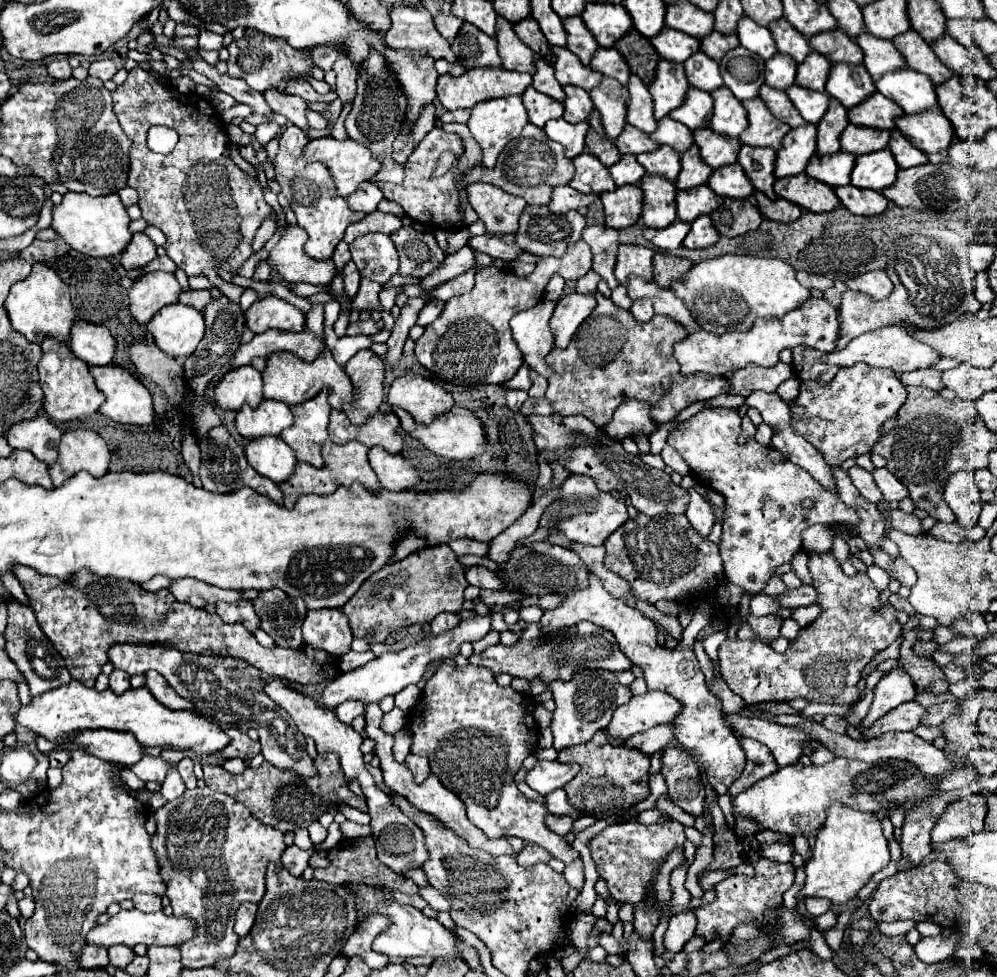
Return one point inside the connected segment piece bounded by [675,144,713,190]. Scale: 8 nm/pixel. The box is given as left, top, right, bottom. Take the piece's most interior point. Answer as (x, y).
(695, 172)

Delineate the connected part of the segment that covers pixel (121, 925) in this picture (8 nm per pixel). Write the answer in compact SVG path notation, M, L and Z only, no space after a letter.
M121 910L117 916L113 916L107 924L103 926L95 926L89 934L87 934L87 942L91 944L101 944L105 948L113 946L113 944L125 944L129 948L133 948L135 944L145 944L145 946L179 946L185 940L191 940L195 936L197 924L195 920L191 920L189 916L167 916L165 912L151 912L145 914L141 910Z

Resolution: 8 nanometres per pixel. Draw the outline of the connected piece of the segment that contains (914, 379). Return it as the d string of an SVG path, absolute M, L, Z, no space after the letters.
M925 368L925 370L913 370L913 372L905 372L901 374L901 382L907 386L927 386L931 390L943 390L943 382L941 382L941 372L935 368Z

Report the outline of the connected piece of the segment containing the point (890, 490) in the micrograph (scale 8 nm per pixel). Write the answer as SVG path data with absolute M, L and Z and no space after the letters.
M875 468L873 478L875 478L875 484L879 486L879 490L887 502L893 502L893 500L901 502L901 500L909 498L907 488L887 468Z

